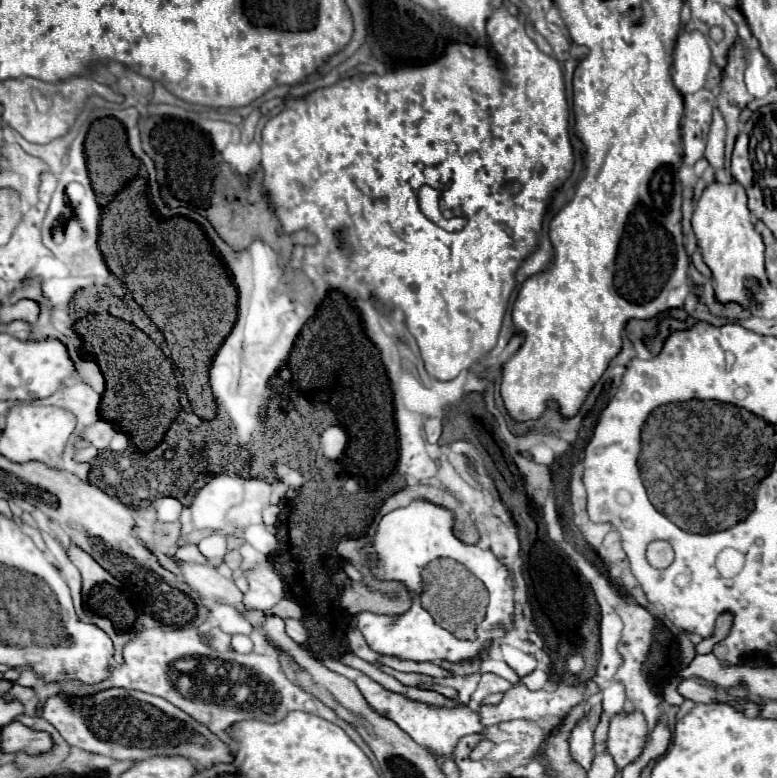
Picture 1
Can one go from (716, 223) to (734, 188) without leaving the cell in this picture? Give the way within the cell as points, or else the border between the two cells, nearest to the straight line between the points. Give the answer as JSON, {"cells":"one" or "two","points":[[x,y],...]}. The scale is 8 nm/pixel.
{"cells":"one","points":[[719,215]]}

